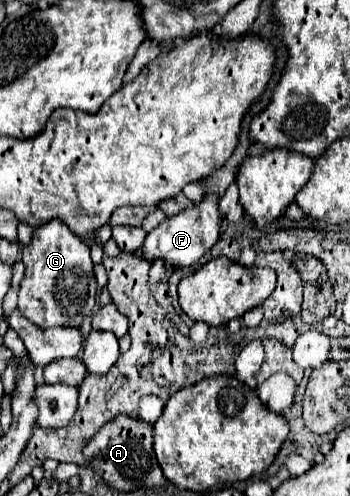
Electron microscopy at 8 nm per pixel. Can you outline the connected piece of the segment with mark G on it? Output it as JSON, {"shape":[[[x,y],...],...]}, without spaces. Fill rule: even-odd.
{"shape":[[[52,219],[40,229],[34,229],[30,245],[22,249],[22,263],[26,265],[26,273],[18,291],[18,311],[36,327],[80,327],[92,315],[98,285],[90,247],[60,219]]]}

